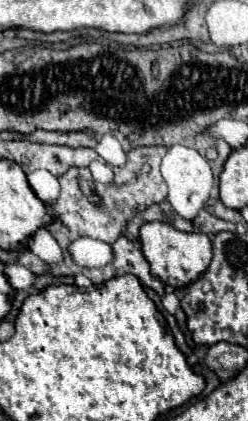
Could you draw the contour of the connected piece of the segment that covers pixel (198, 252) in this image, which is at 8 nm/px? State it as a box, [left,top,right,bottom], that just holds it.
[141,222,211,288]

